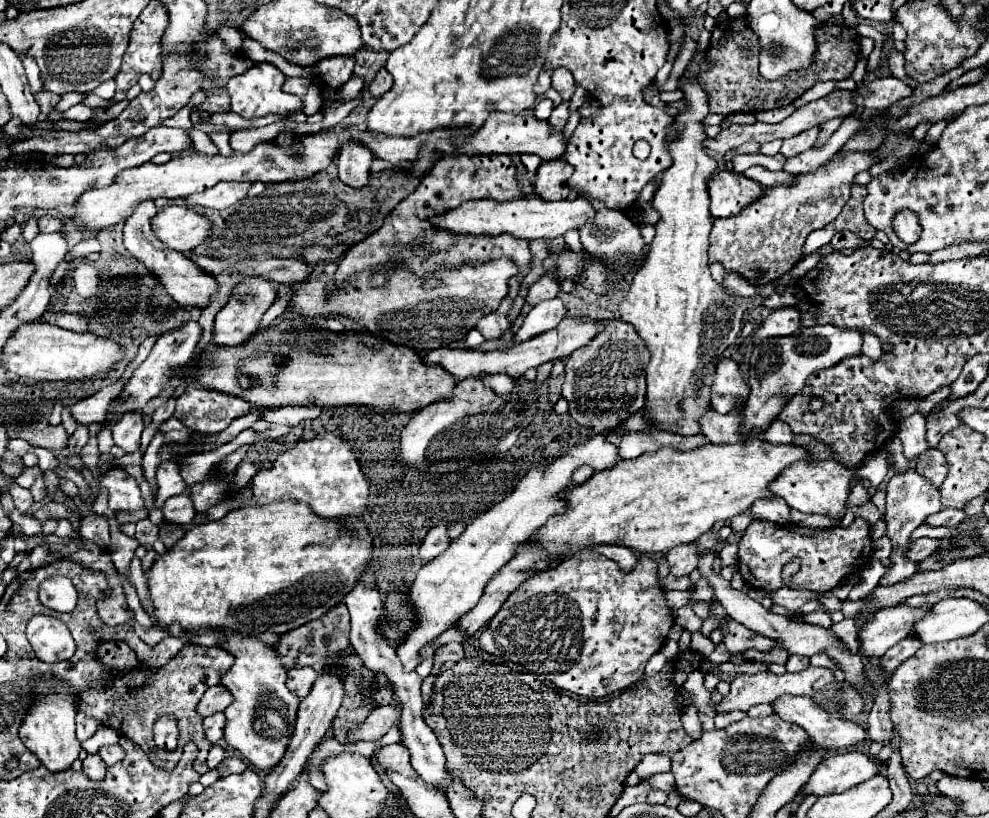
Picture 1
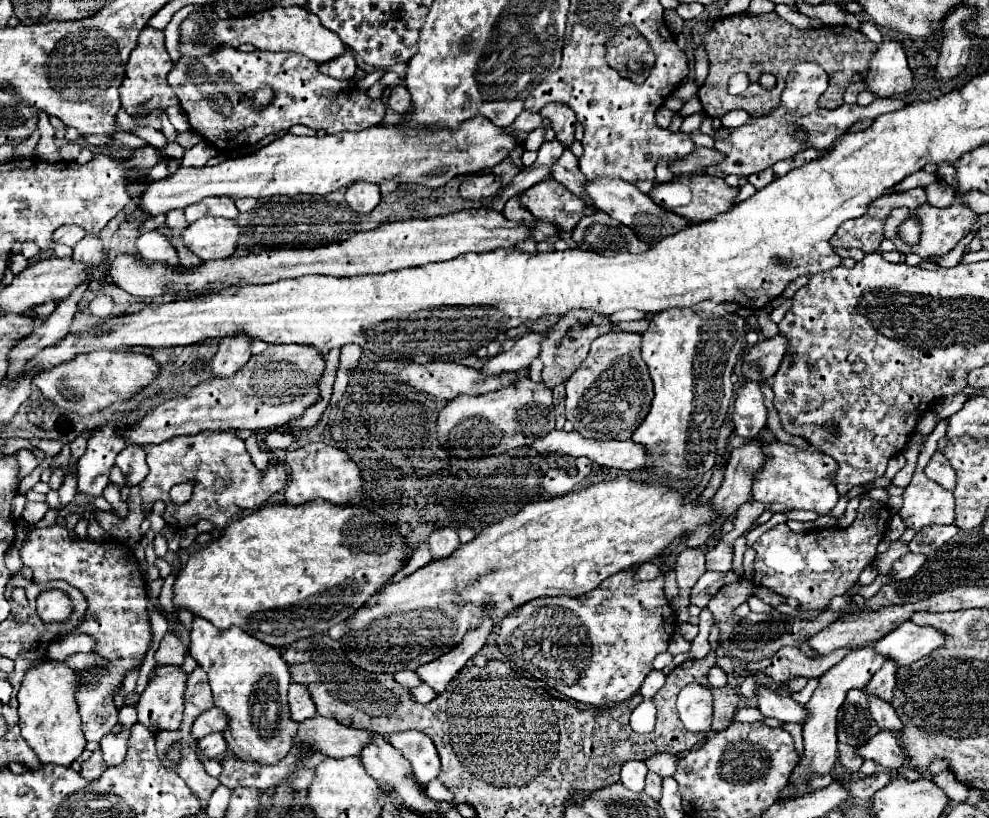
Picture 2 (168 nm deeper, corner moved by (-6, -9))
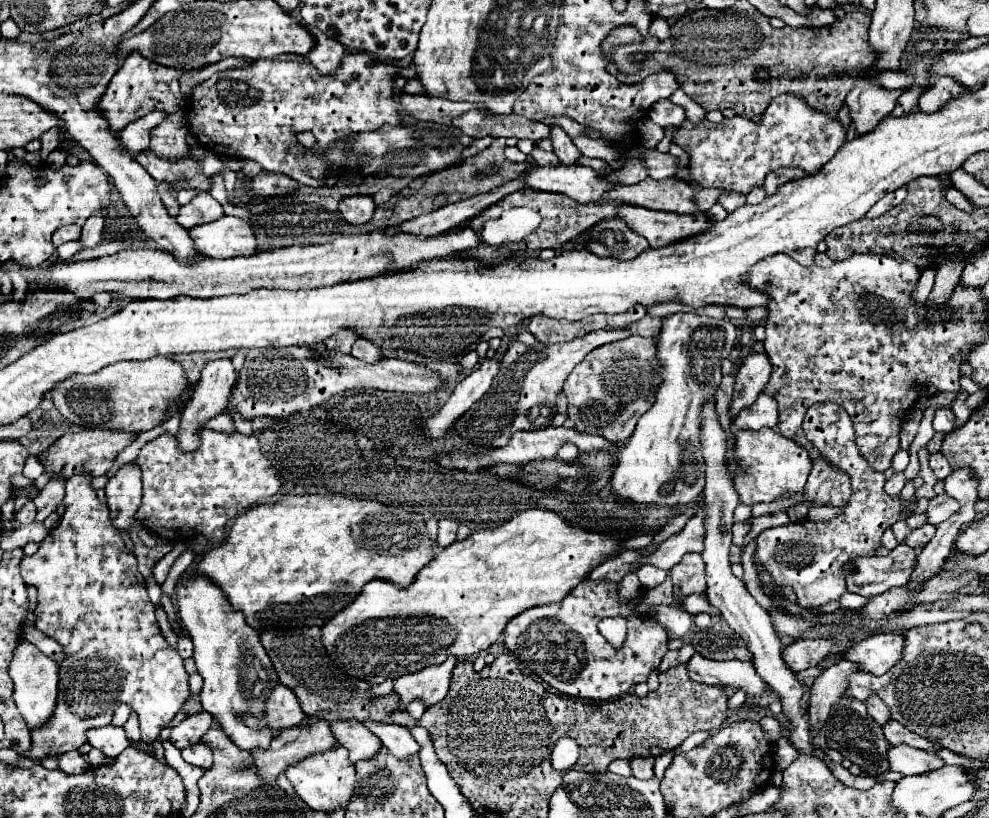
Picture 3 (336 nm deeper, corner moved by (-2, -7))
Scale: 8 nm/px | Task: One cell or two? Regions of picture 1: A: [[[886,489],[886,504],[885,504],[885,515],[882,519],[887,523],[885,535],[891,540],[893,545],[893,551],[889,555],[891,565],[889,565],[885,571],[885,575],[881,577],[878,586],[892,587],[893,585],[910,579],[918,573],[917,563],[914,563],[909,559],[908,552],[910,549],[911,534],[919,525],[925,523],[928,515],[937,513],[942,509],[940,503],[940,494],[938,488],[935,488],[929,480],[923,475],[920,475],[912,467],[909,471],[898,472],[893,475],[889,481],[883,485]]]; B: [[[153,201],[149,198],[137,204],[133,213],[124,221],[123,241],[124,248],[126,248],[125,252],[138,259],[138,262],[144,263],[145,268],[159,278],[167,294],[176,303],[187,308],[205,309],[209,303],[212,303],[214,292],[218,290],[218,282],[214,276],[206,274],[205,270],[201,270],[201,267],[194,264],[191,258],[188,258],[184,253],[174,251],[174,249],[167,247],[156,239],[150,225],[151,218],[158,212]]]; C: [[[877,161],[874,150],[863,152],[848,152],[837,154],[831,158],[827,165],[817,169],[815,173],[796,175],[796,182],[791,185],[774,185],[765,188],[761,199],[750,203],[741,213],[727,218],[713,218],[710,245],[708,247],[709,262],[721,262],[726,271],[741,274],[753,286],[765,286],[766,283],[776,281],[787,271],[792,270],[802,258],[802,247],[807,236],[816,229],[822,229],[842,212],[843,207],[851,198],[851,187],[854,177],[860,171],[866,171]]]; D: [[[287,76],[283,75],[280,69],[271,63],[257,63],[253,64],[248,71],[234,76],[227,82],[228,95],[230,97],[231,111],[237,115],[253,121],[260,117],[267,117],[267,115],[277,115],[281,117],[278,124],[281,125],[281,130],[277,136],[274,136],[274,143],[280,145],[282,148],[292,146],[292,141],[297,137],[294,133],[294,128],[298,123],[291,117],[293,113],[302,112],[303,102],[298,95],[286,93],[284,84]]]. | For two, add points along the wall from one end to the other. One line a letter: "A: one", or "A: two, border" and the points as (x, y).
A: one
B: one
C: one
D: one

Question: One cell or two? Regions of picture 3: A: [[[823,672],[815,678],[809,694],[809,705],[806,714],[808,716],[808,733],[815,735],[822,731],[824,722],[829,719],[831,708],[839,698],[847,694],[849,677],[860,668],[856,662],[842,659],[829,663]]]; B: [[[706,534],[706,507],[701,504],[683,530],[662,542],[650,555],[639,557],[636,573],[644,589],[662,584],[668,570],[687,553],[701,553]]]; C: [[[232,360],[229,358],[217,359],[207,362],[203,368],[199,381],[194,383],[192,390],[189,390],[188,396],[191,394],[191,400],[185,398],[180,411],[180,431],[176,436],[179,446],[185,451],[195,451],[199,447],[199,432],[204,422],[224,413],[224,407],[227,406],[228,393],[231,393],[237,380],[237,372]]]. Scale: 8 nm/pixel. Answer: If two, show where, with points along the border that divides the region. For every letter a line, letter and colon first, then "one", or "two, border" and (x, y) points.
A: one
B: two, border (636, 567), (641, 564), (652, 564), (667, 571)
C: one

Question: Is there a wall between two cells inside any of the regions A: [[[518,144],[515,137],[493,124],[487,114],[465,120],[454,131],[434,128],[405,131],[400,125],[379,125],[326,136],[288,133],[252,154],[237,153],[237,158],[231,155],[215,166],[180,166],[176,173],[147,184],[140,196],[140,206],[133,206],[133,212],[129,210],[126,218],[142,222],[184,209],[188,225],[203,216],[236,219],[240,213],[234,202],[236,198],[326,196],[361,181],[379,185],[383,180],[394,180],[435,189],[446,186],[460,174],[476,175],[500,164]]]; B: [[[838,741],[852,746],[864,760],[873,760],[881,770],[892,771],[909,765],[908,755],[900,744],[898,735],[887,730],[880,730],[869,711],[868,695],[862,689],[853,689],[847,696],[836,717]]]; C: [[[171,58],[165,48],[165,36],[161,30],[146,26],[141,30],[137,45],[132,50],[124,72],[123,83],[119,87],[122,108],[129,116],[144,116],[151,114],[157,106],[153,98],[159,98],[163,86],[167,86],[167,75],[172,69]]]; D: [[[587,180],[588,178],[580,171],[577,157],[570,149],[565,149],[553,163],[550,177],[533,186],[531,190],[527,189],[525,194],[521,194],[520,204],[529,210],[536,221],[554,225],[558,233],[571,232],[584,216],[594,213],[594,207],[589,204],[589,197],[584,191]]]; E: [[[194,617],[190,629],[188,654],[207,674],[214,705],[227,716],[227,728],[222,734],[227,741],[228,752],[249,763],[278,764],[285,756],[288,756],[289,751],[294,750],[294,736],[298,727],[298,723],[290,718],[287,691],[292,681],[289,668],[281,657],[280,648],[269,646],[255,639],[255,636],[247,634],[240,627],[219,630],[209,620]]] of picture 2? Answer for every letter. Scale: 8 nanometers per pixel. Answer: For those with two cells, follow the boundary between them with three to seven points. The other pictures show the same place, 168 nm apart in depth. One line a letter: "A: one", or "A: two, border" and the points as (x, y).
A: two, border (233, 199), (226, 195), (208, 196), (183, 208)
B: two, border (880, 730), (867, 741), (855, 749)
C: one
D: two, border (550, 177), (556, 179), (588, 203)
E: one

